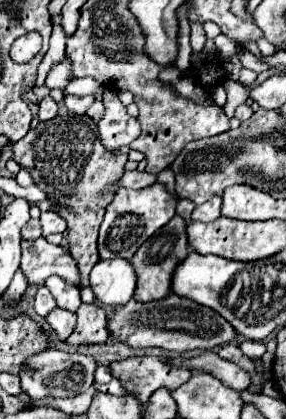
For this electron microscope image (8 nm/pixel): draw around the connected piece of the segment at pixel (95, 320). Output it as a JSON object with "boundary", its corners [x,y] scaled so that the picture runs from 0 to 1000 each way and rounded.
{"boundary":[[[287,723],[273,733],[273,771],[252,790],[252,800],[231,809],[252,823],[287,823],[287,819],[364,819],[378,809],[371,790],[371,742],[350,728],[308,728]]]}

